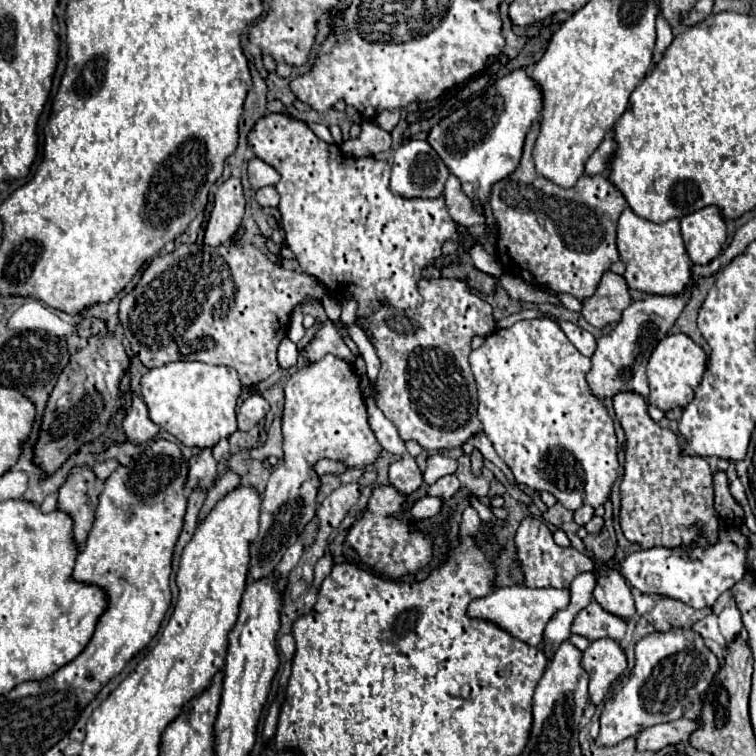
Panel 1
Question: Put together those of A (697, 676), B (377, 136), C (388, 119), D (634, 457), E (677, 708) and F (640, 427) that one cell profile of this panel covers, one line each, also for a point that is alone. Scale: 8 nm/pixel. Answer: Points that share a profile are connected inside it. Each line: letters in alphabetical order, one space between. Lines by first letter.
A E
B
C
D F

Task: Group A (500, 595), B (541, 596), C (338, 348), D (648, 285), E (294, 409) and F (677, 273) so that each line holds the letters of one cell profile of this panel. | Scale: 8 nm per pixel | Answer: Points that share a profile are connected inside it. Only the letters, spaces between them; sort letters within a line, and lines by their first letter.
A B
C
D F
E

